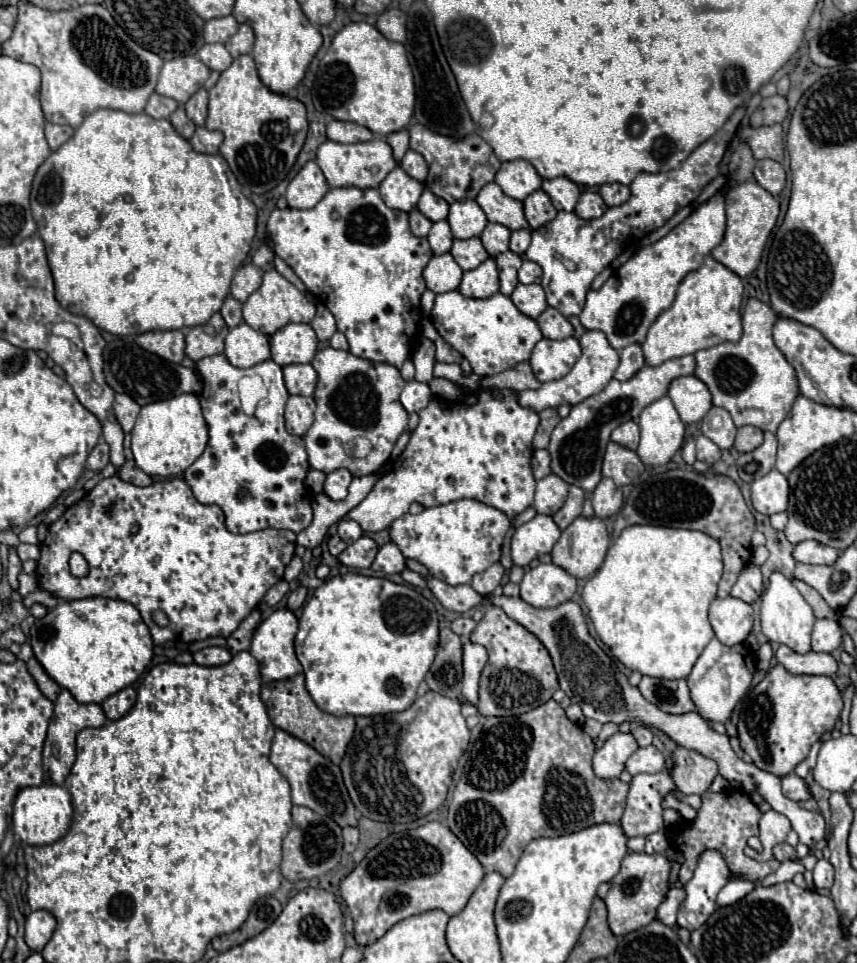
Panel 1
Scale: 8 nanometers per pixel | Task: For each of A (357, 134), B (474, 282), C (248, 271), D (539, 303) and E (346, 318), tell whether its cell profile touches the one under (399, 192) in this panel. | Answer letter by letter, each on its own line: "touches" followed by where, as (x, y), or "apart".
A: apart
B: apart
C: apart
D: apart
E: touches (389, 206)

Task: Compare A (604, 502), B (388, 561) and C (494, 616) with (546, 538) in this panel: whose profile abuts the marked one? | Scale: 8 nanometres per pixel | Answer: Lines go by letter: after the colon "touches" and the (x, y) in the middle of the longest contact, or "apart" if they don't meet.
A: apart
B: apart
C: apart

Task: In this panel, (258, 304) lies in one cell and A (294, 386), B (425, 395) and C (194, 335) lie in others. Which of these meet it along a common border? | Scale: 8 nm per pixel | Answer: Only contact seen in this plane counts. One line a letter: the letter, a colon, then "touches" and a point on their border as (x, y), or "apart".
A: apart
B: apart
C: apart

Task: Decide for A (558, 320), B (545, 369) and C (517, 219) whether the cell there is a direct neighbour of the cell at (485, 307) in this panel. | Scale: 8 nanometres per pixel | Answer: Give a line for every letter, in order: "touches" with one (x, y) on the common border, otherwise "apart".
A: touches (539, 328)
B: touches (533, 349)
C: apart

